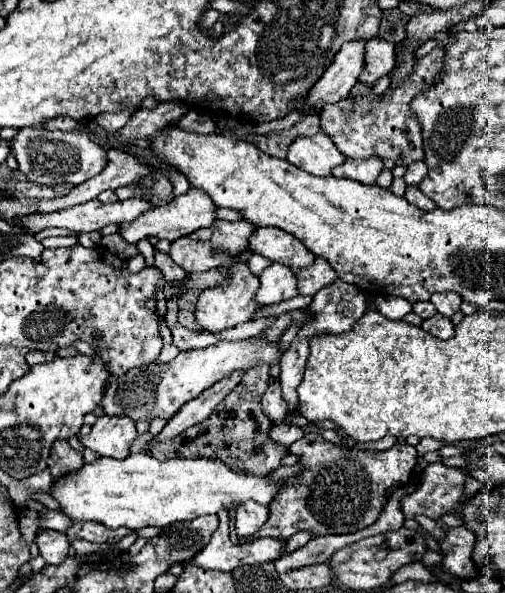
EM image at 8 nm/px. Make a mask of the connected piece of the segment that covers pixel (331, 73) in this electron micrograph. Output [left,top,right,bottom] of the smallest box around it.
[304,38,368,106]

